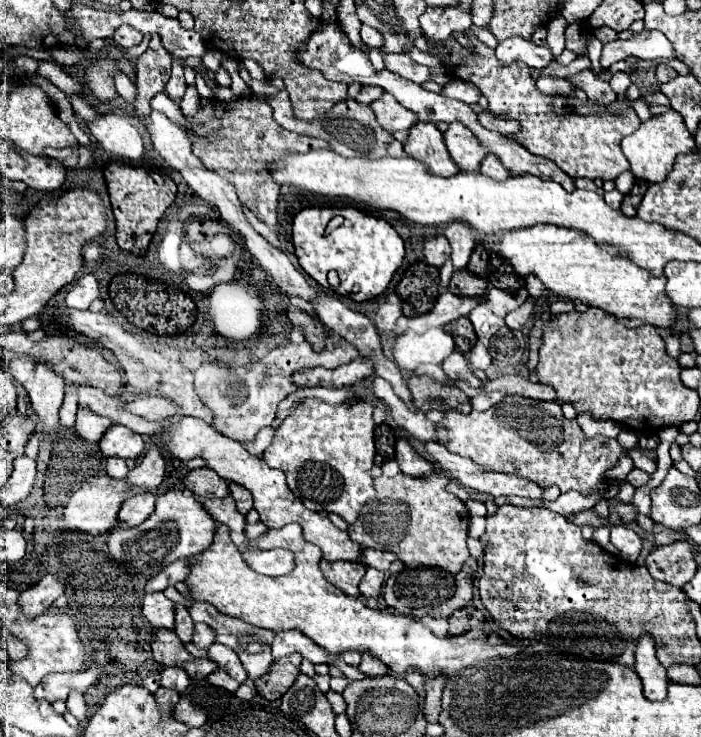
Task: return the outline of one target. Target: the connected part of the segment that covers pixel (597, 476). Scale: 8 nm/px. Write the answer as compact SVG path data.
M505 396L503 402L495 408L489 408L485 412L471 412L471 414L461 414L461 412L445 412L445 428L449 430L449 452L471 458L475 464L485 468L487 472L503 472L503 474L515 474L521 478L527 478L535 482L541 488L549 486L559 486L561 494L577 490L583 496L597 494L599 488L609 482L605 472L611 470L617 462L619 456L625 454L627 450L619 446L615 438L587 438L577 420L567 420L561 412L561 406L557 402L541 402L541 400L531 400L523 396Z

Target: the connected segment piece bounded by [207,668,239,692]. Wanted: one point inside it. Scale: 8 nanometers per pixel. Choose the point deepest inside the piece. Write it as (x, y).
(220, 678)

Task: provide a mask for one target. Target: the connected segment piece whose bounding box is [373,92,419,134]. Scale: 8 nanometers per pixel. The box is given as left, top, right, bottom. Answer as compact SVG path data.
M387 92L379 100L373 102L373 112L381 128L385 128L385 132L389 134L395 134L395 130L410 129L419 122L415 112L409 112L403 104L399 104Z

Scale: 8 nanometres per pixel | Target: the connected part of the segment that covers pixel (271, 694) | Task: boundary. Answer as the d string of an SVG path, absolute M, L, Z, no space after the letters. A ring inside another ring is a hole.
M297 654L275 660L271 670L263 678L255 680L257 692L267 700L281 698L285 694L285 690L291 688L293 682L297 680L297 676L301 674L301 670L299 670L301 660L303 660L303 656L297 656Z

